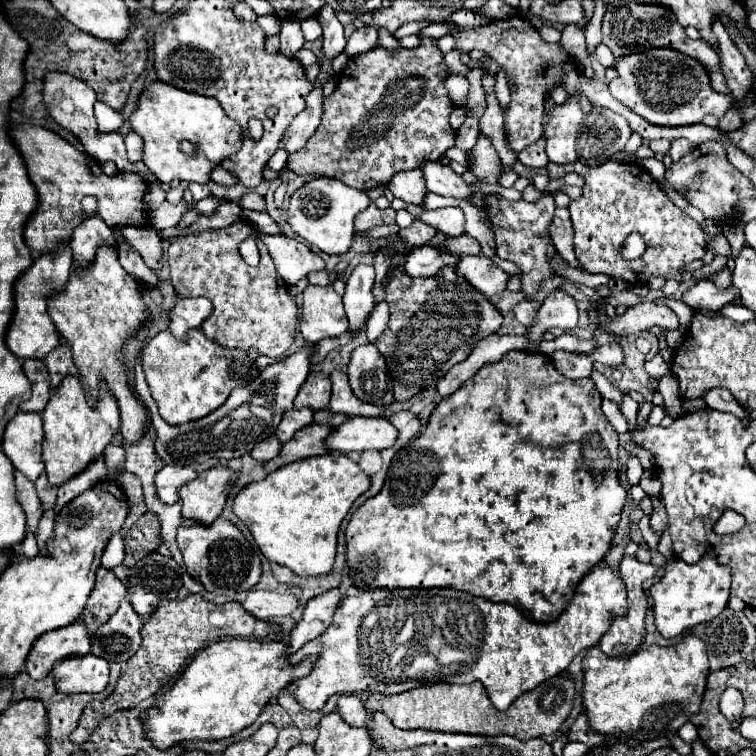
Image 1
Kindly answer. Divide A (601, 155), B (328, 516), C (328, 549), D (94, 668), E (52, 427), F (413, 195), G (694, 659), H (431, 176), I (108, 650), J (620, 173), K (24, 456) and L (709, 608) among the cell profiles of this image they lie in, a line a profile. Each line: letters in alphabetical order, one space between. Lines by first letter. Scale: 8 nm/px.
A
B C
D
E
F
G
H
I
J
K
L

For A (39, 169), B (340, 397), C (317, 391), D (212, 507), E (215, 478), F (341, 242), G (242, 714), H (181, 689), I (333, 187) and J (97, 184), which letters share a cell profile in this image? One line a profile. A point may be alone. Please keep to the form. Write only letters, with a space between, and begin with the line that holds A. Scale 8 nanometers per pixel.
A J
B
C
D E
F I
G H

